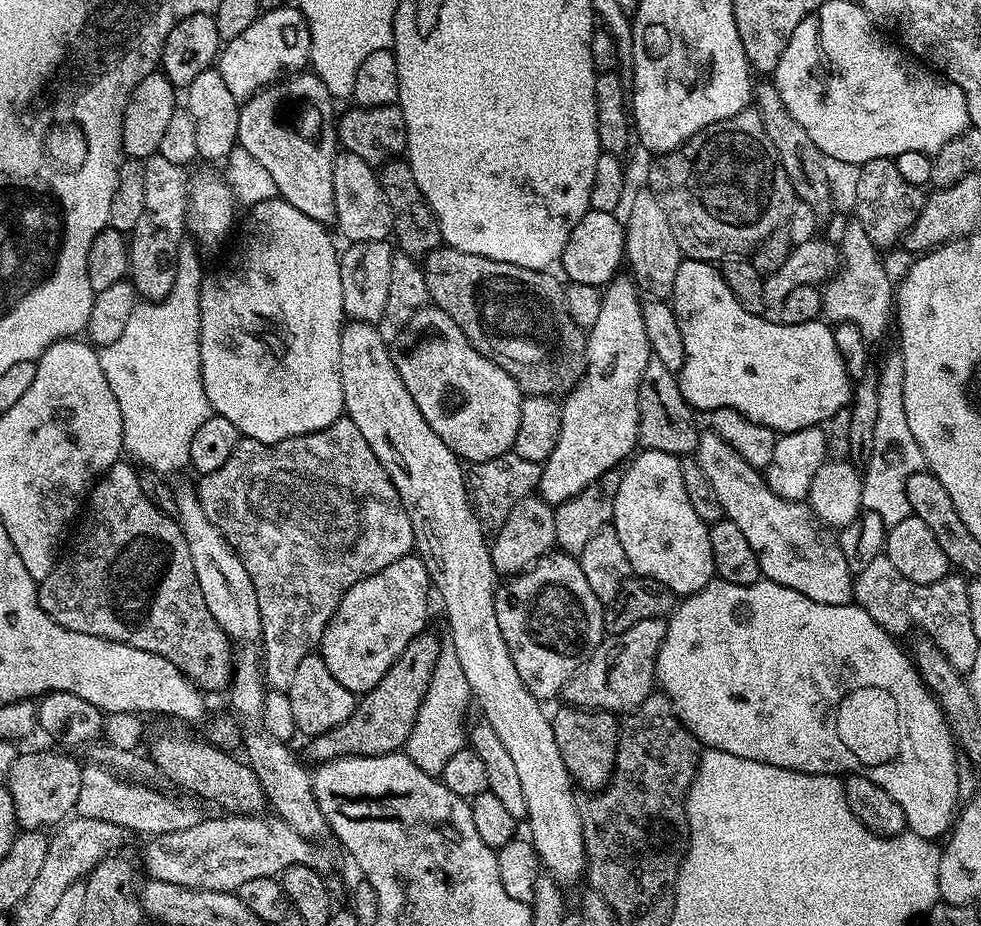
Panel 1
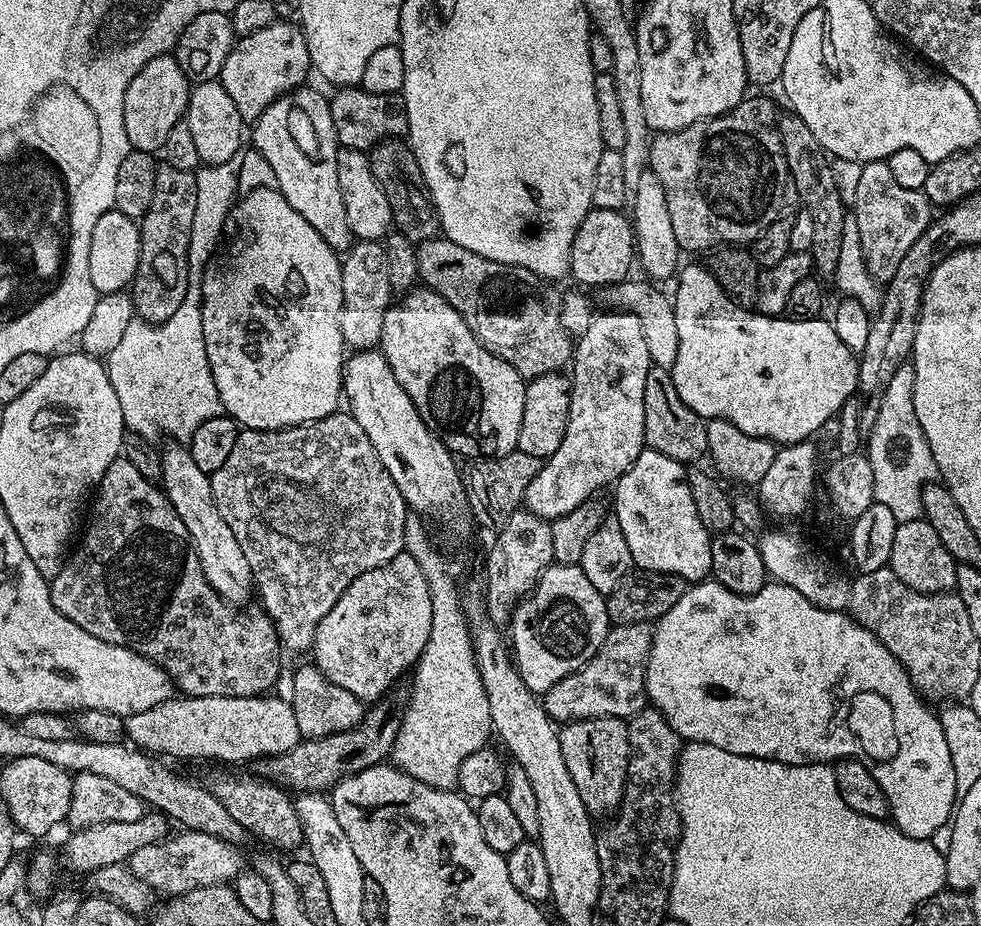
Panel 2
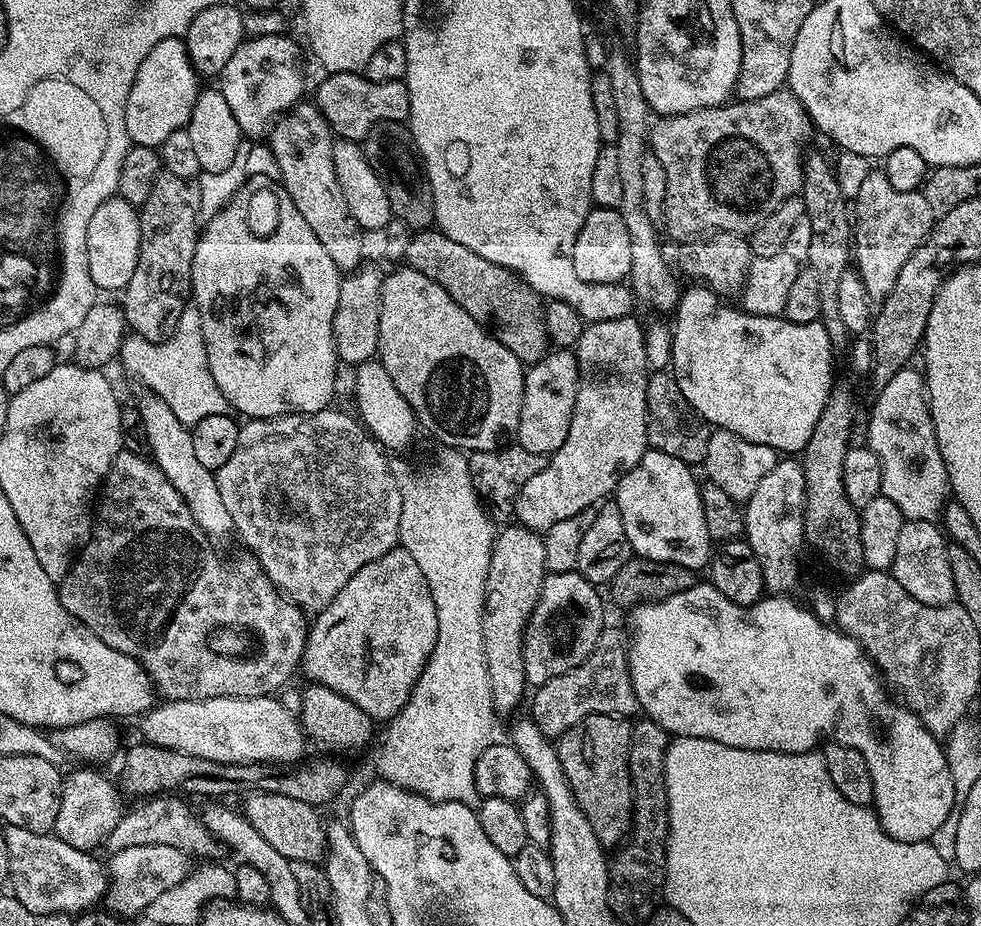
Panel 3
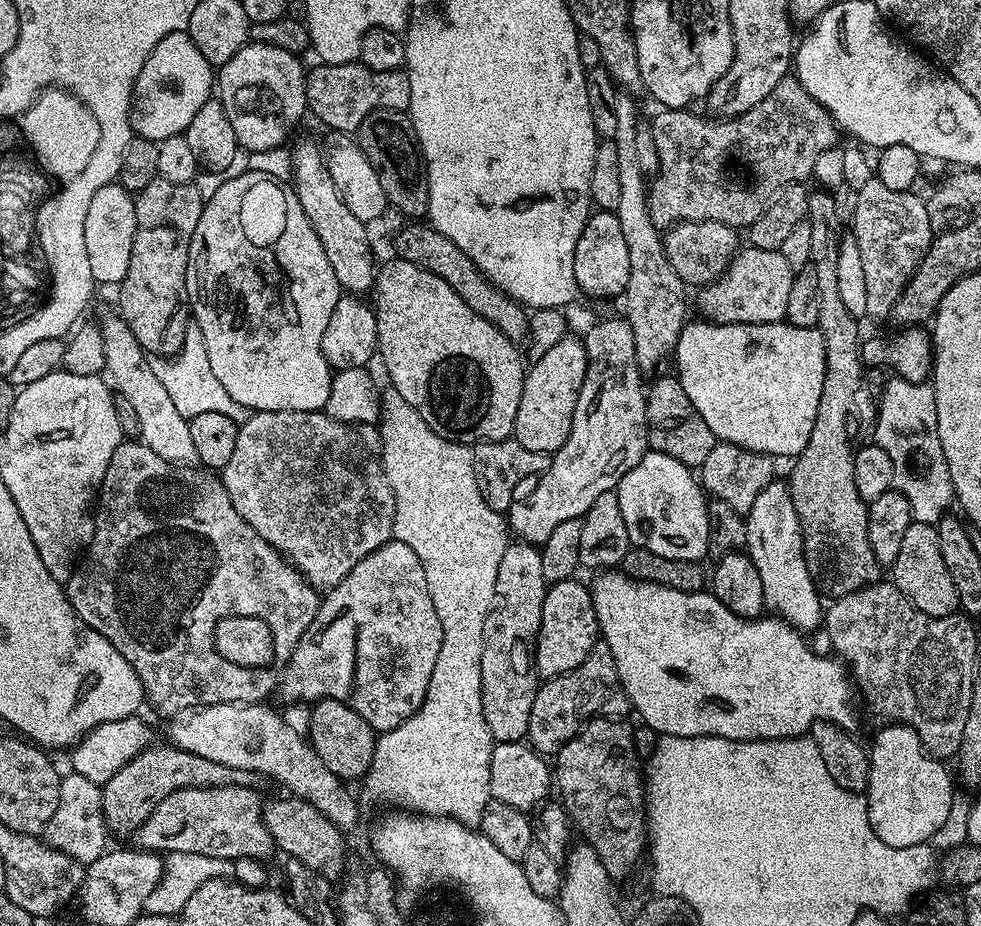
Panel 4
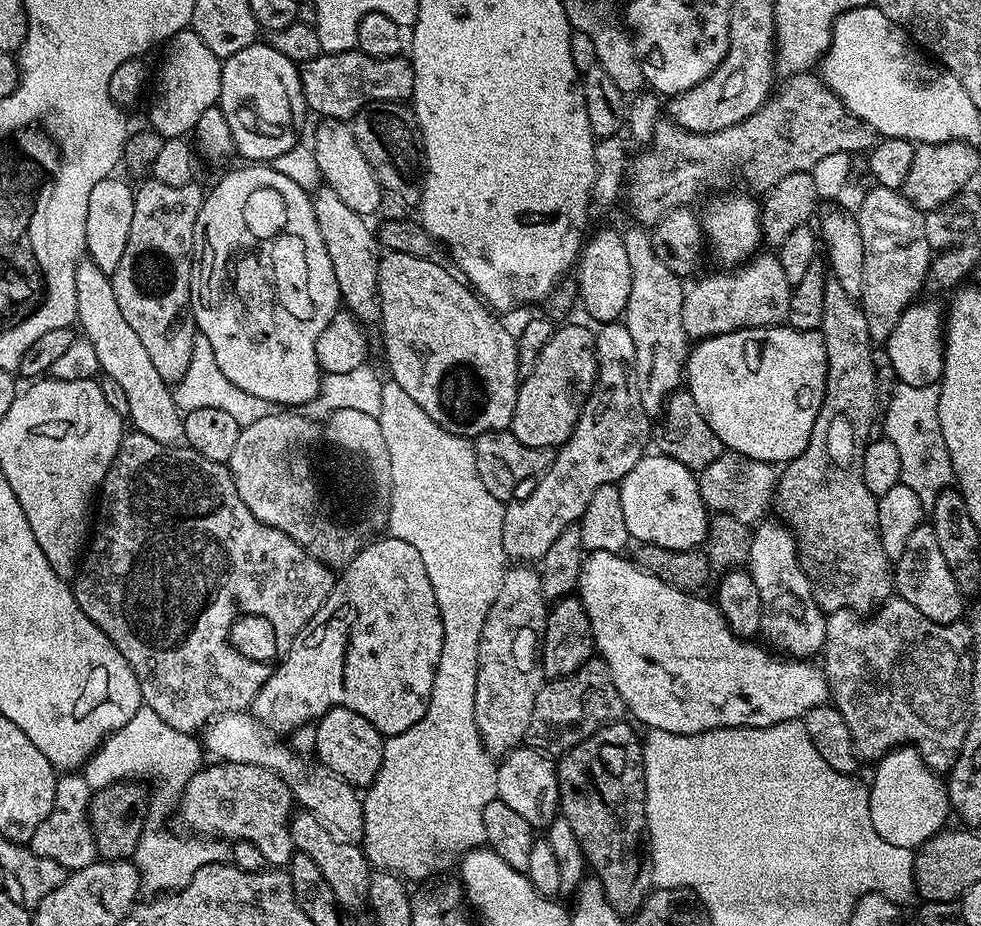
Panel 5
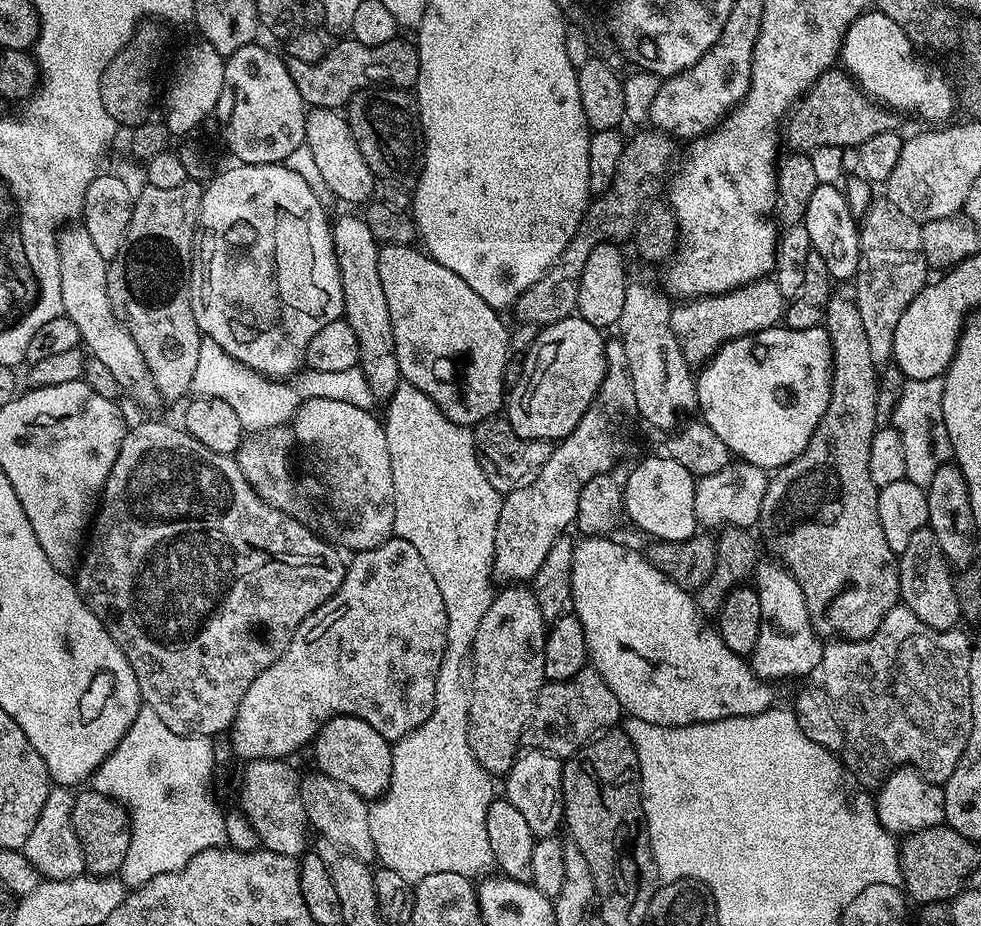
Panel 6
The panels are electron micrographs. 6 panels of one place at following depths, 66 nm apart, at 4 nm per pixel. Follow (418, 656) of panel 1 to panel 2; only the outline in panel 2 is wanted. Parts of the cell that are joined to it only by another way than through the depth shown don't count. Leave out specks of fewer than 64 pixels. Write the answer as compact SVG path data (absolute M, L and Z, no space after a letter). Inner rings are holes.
M376 702L365 711L362 722L342 734L328 734L313 740L301 739L280 756L261 756L250 764L250 772L261 780L270 780L284 790L303 794L306 792L327 793L346 776L366 770L375 764L383 764L392 755L394 738L398 738L400 716L384 702Z

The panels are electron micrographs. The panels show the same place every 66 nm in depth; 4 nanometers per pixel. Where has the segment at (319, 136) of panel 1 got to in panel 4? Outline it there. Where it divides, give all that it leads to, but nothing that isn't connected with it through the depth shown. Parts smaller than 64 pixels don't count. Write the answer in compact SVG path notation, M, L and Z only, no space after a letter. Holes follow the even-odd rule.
M300 140L290 148L292 171L290 183L296 190L296 197L302 206L302 214L314 226L314 234L318 234L318 242L322 242L322 250L326 250L326 259L334 266L334 278L338 278L341 289L348 294L368 294L376 284L378 263L372 257L372 244L368 241L365 221L354 218L342 202L342 194L334 186L334 178L330 178L330 170L326 170L324 154L319 143L312 140Z

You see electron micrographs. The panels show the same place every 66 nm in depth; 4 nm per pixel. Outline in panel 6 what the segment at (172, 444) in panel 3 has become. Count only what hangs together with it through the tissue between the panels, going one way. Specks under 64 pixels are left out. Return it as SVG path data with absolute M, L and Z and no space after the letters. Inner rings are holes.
M76 222L65 227L57 235L56 245L62 270L63 315L68 316L74 326L78 326L83 347L92 358L101 360L110 369L127 399L132 399L144 408L152 408L156 403L161 403L160 391L154 386L154 378L146 366L146 360L142 358L142 350L138 350L138 342L134 342L134 338L120 323L108 297L108 261L102 258L102 254L98 254L83 223Z

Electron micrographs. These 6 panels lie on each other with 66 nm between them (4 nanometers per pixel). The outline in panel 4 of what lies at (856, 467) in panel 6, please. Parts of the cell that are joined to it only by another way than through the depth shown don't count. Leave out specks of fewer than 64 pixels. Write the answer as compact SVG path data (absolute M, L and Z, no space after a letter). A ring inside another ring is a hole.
M812 190L808 193L807 221L810 224L810 262L818 277L818 322L816 327L822 334L826 350L826 374L822 382L822 398L818 402L818 414L814 430L810 430L810 442L795 457L792 473L786 476L790 494L794 498L794 510L798 510L798 522L802 526L804 539L804 557L817 589L825 597L835 598L857 592L867 584L877 583L881 579L882 565L876 561L874 550L870 548L870 530L868 529L869 501L858 494L854 484L854 458L856 457L856 435L860 432L860 391L865 391L866 367L860 357L862 335L861 321L842 302L838 294L838 258L840 257L840 212L836 209L835 195L827 190Z

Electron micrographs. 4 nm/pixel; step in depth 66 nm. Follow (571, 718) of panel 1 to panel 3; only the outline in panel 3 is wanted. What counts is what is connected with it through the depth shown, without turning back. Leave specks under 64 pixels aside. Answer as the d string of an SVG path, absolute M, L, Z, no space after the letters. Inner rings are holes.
M594 714L590 718L582 718L582 722L578 722L578 726L570 726L570 730L566 730L555 741L556 753L562 762L566 782L570 782L574 802L578 804L578 810L582 810L582 814L586 814L586 822L590 822L590 826L594 826L594 834L598 834L600 843L605 846L623 844L628 833L632 831L632 779L628 769L628 755L632 745L633 727L631 719Z

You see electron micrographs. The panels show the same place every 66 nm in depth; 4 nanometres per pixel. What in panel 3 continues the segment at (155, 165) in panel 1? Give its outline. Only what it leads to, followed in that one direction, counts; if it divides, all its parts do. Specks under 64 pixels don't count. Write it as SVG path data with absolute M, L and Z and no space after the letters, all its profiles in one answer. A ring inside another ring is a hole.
M161 171L150 190L150 196L144 204L139 205L138 211L138 266L134 266L134 274L122 290L124 322L142 339L162 341L175 334L178 318L182 318L184 309L189 307L192 295L192 263L200 220L199 188L196 180L178 178L174 174Z

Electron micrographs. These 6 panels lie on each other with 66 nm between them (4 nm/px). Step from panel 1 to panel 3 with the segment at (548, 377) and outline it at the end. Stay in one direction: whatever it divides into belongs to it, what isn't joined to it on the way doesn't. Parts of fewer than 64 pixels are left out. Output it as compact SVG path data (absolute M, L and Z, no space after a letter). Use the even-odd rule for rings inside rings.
M435 227L416 230L409 235L404 260L407 267L426 274L426 278L434 278L434 282L438 282L438 286L442 286L442 290L446 290L446 294L450 294L450 298L454 298L454 302L470 314L470 318L489 329L493 336L500 339L502 346L506 346L506 350L510 350L510 354L514 354L525 366L538 363L549 351L550 341L544 321L545 301L515 272L482 258L482 254L474 254L474 250L462 246L462 242L454 242L454 238Z

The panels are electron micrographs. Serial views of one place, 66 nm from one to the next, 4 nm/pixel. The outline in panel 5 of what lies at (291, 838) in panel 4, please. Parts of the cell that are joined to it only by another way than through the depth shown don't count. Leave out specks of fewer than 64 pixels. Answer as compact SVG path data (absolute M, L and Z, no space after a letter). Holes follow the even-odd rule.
M303 810L297 811L290 821L292 829L292 846L295 851L302 854L310 854L314 858L318 870L322 870L322 878L330 882L330 890L334 890L336 903L341 909L364 908L368 895L368 877L370 875L370 865L363 847L354 844L343 844L330 834L330 830L324 829L318 823L318 818L314 814Z

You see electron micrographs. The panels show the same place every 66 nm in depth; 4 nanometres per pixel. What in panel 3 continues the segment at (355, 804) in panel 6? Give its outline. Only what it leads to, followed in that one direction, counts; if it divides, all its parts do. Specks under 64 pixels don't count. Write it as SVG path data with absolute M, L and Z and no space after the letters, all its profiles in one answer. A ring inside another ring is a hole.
M275 695L254 698L206 698L205 700L164 700L139 717L140 732L145 741L166 750L210 758L210 762L249 764L266 762L291 766L305 759L304 729L295 711L276 700Z

